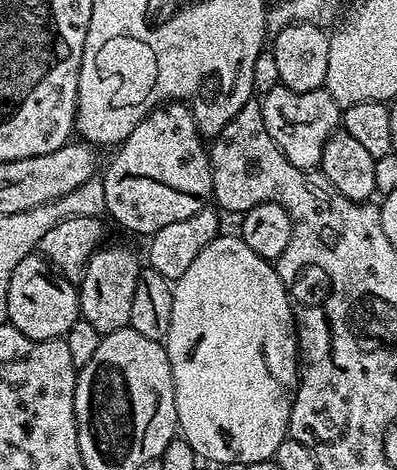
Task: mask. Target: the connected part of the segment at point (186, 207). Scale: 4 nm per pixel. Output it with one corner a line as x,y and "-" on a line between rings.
165,101
160,107
153,108
149,116
135,125
118,151
121,152
110,161
105,175
103,171
103,193
107,215
123,230
152,237
159,229
175,225
175,221
187,221
187,217
210,206
213,199
213,174
209,164
209,147
197,127
197,118
184,102

